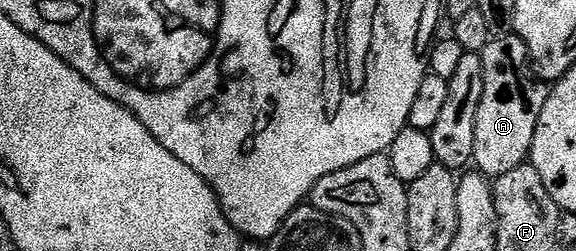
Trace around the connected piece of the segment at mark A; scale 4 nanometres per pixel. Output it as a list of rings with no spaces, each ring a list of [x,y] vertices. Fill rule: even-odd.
[[[516,33],[490,38],[488,45],[479,52],[483,61],[483,97],[479,101],[479,113],[475,117],[475,153],[473,163],[476,170],[486,177],[496,177],[519,169],[530,158],[535,129],[539,125],[539,113],[547,105],[550,88],[533,74],[529,62],[527,45]]]

